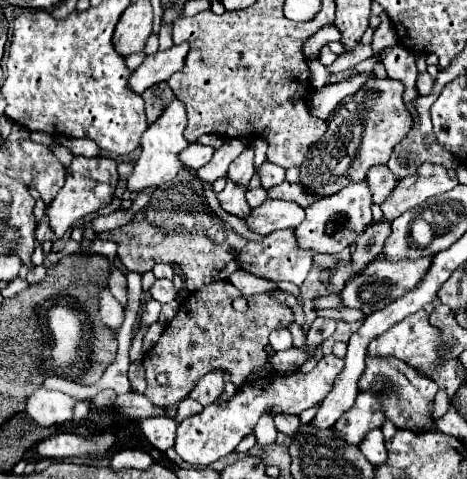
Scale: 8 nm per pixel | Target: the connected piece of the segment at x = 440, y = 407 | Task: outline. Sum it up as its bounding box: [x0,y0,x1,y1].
[432,389,449,420]

